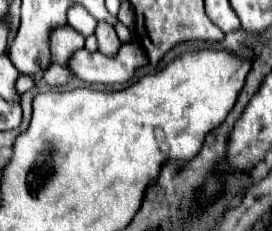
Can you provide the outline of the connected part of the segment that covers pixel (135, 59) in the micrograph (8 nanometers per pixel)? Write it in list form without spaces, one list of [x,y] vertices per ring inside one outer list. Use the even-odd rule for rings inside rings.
[[[137,42],[123,44],[115,56],[101,52],[89,52],[87,48],[73,54],[69,68],[73,74],[91,84],[123,84],[129,82],[135,72],[149,64],[149,58]]]

